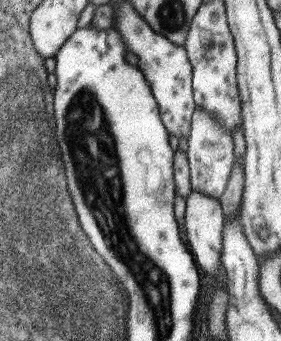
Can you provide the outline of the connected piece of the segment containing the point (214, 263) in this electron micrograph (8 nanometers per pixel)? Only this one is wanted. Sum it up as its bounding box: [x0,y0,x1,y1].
[184,190,224,277]

